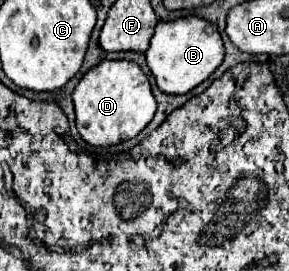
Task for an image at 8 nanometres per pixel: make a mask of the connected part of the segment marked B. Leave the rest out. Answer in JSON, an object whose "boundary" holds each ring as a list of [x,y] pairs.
{"boundary":[[[186,16],[170,22],[158,22],[150,48],[146,50],[148,68],[164,94],[186,94],[204,82],[222,62],[224,46],[218,28],[198,16]]]}

